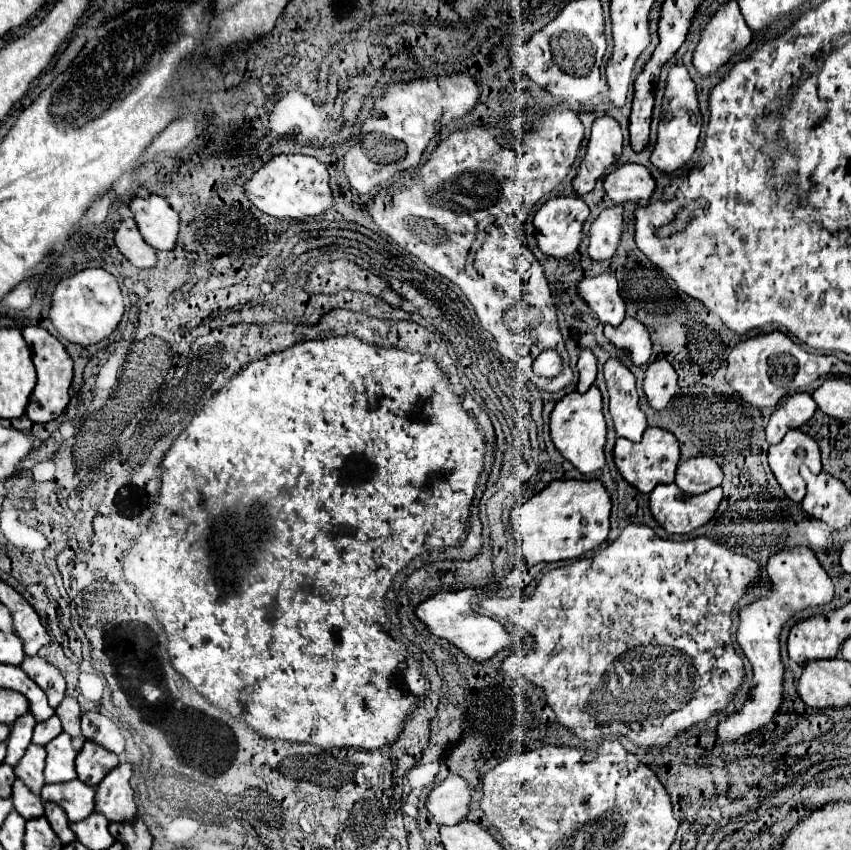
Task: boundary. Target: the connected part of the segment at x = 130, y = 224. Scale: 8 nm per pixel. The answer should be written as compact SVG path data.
M132 217L124 219L120 229L116 231L116 245L118 245L120 253L124 253L128 257L128 261L140 269L150 269L150 267L156 267L156 263L158 263L156 249L148 247L148 243L140 235L138 225Z

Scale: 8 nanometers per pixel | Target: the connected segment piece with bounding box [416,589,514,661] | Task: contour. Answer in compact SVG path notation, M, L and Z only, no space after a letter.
M464 589L464 591L456 591L456 593L438 593L438 595L430 597L428 601L420 603L416 609L416 615L434 635L448 639L458 649L462 649L466 655L474 657L476 661L484 661L484 659L494 657L498 651L512 647L514 639L496 619L474 611L472 597L474 597L472 589Z

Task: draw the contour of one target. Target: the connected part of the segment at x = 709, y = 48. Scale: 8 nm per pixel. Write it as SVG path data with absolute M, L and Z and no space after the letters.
M730 1L718 7L702 31L702 39L694 51L694 67L704 77L712 75L750 43L752 31L744 21L738 3Z

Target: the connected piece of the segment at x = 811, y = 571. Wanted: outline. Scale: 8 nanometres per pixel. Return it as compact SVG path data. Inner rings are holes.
M798 545L788 551L774 553L774 557L768 559L766 575L770 581L770 591L762 595L758 601L744 605L738 613L740 627L738 627L738 643L752 663L754 675L752 675L752 695L744 701L744 705L728 713L718 723L718 735L724 741L740 739L742 735L760 729L768 721L772 721L772 715L778 711L778 705L782 701L782 675L784 665L780 661L780 631L782 625L800 609L806 607L822 607L832 601L834 597L834 585L822 565L818 563L816 553L812 553L810 547Z

